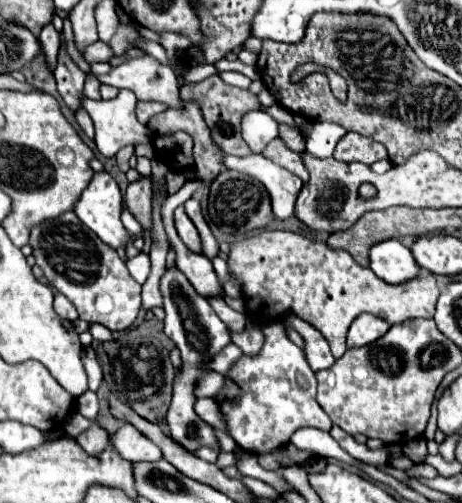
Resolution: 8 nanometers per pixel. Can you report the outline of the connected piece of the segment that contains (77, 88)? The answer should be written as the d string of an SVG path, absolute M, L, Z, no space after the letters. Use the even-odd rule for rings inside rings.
M61 31L61 51L57 57L57 65L55 65L55 79L57 79L57 89L63 97L63 101L75 111L77 107L81 107L79 99L83 97L83 83L85 83L85 73L73 63L73 59L69 57L67 49L65 49L65 39L63 39L63 31Z

